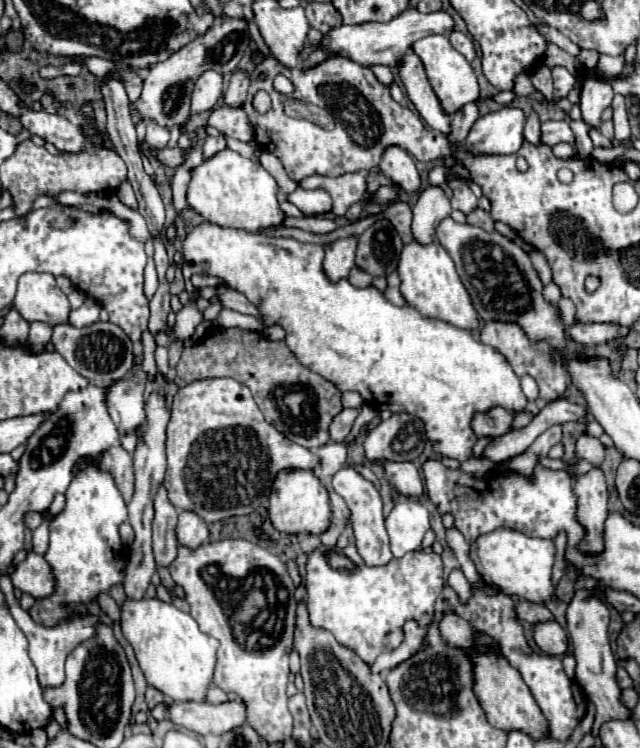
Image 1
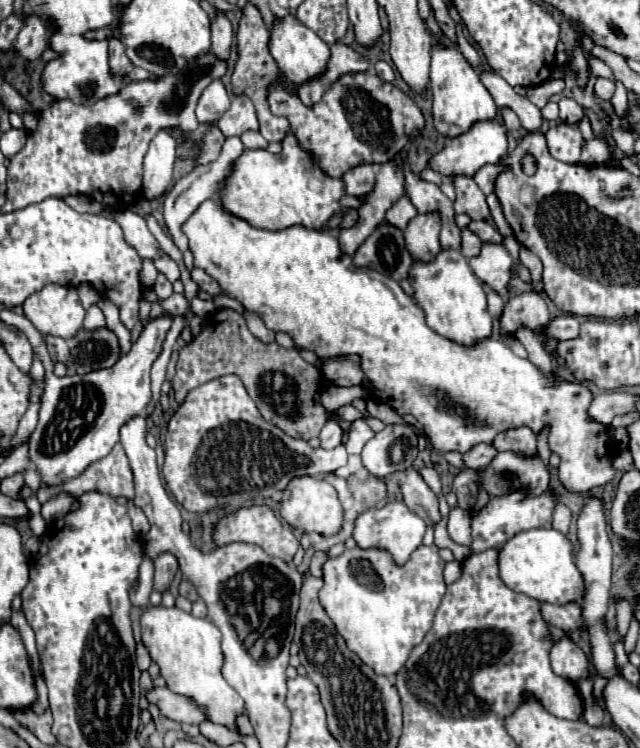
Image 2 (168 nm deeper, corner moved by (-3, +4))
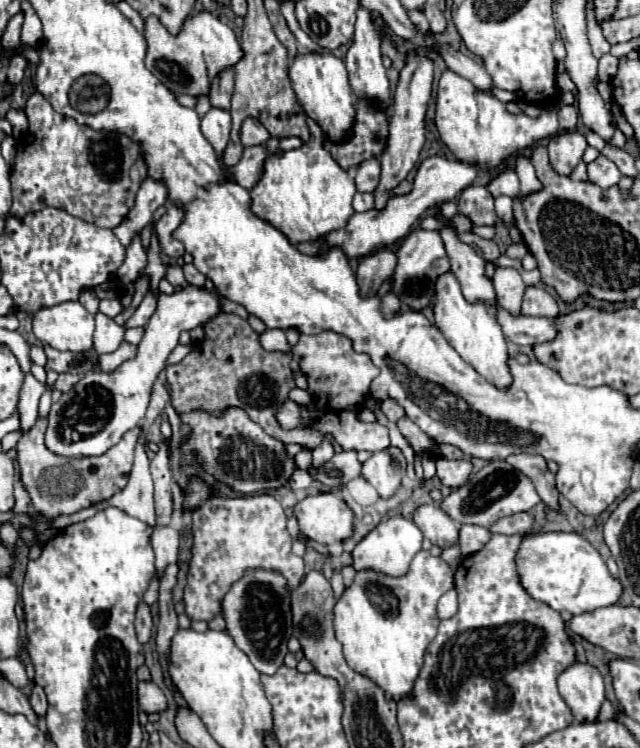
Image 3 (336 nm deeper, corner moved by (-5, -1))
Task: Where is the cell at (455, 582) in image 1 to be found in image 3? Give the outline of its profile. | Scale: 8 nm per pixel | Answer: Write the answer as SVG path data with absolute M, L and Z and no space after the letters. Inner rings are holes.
M449 590L449 592L439 600L437 612L439 612L439 618L451 618L451 616L457 614L457 592L455 592L455 590Z

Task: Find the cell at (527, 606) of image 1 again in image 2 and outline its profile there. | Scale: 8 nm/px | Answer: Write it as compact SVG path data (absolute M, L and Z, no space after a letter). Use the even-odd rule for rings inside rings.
M541 603L541 615L549 625L559 627L563 631L581 627L581 609L577 603L565 603L565 605Z

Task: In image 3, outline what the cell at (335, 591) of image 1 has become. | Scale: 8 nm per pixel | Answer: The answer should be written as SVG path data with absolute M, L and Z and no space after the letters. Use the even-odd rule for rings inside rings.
M421 550L403 578L391 578L371 570L357 572L353 584L335 604L335 634L343 644L347 664L383 688L387 700L413 698L413 684L423 666L425 650L437 634L437 602L453 588L453 570Z

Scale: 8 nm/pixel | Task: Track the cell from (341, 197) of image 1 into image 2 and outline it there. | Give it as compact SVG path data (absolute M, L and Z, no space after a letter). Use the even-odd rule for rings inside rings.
M357 165L353 169L349 169L343 177L341 177L343 185L345 185L345 193L347 195L355 195L361 197L365 193L369 193L375 185L375 175L371 171L371 165Z

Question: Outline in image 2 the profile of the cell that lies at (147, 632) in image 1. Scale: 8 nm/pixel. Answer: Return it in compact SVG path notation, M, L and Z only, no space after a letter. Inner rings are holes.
M151 605L141 613L141 639L173 693L187 695L197 705L203 705L209 713L209 721L235 729L235 717L243 713L243 699L221 675L221 631L213 623L197 619L177 607L167 609L163 605Z

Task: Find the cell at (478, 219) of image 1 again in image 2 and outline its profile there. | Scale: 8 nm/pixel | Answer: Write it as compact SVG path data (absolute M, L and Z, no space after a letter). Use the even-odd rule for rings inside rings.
M471 221L469 229L481 239L481 241L493 241L493 243L501 243L505 237L499 233L499 229L495 225L491 225L489 221Z

